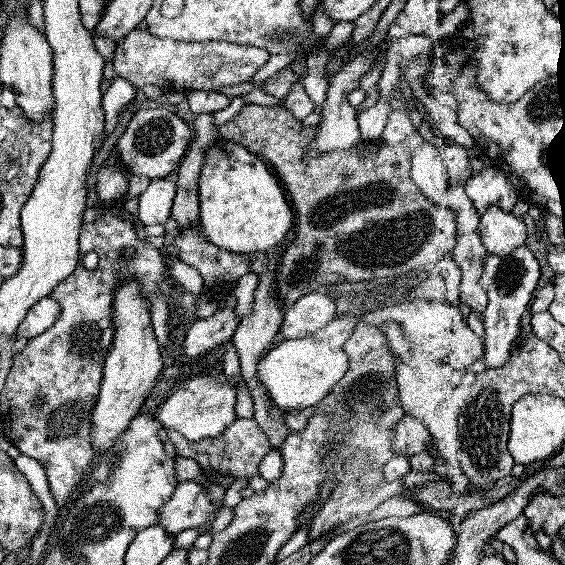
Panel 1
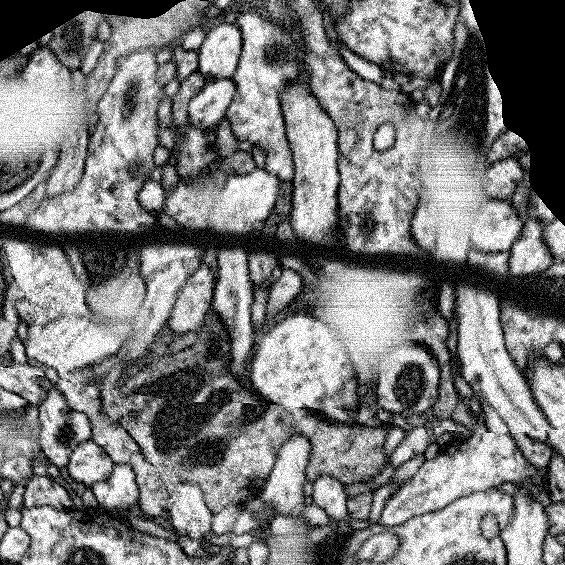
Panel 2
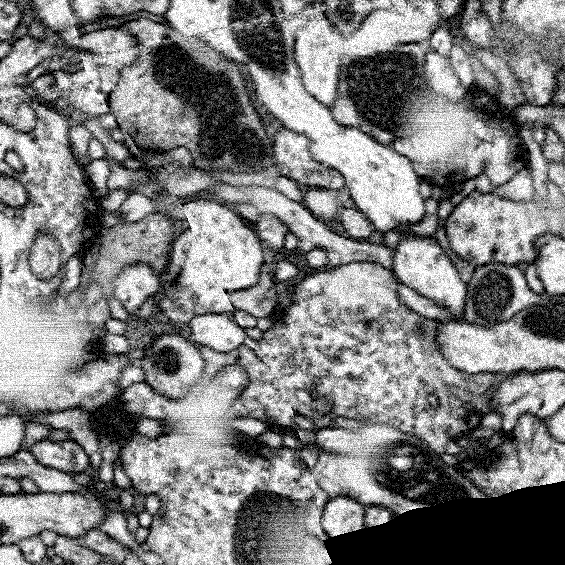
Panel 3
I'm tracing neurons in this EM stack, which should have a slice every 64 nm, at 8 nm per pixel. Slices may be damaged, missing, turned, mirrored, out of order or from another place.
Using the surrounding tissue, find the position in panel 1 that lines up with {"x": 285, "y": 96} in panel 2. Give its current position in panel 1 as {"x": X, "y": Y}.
{"x": 111, "y": 482}

